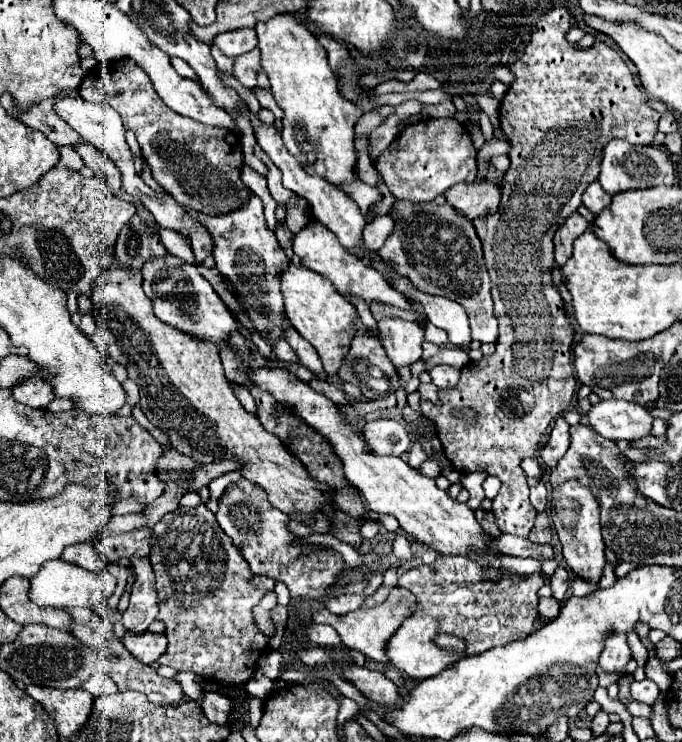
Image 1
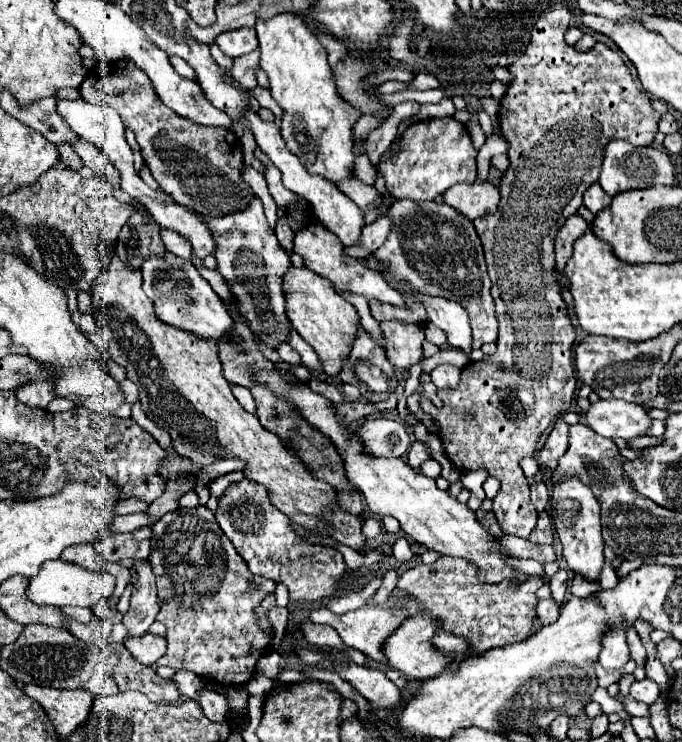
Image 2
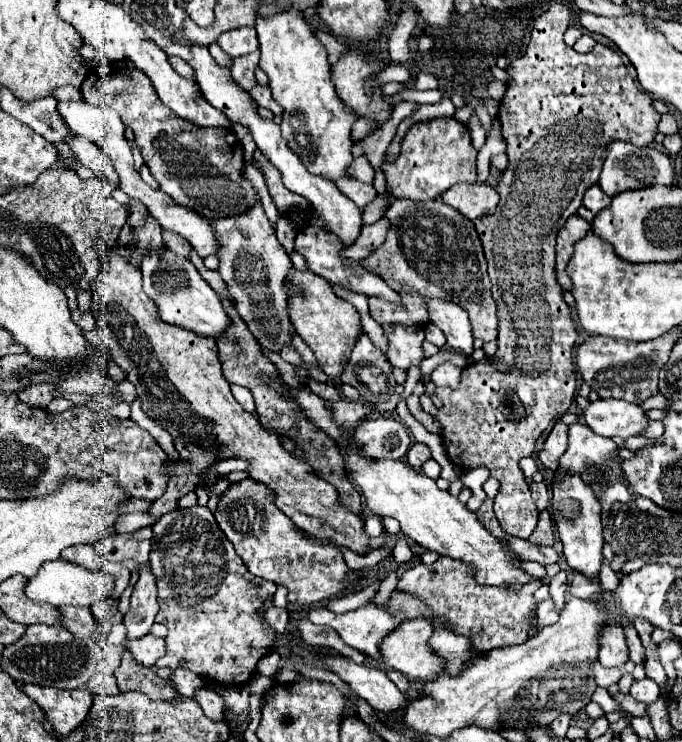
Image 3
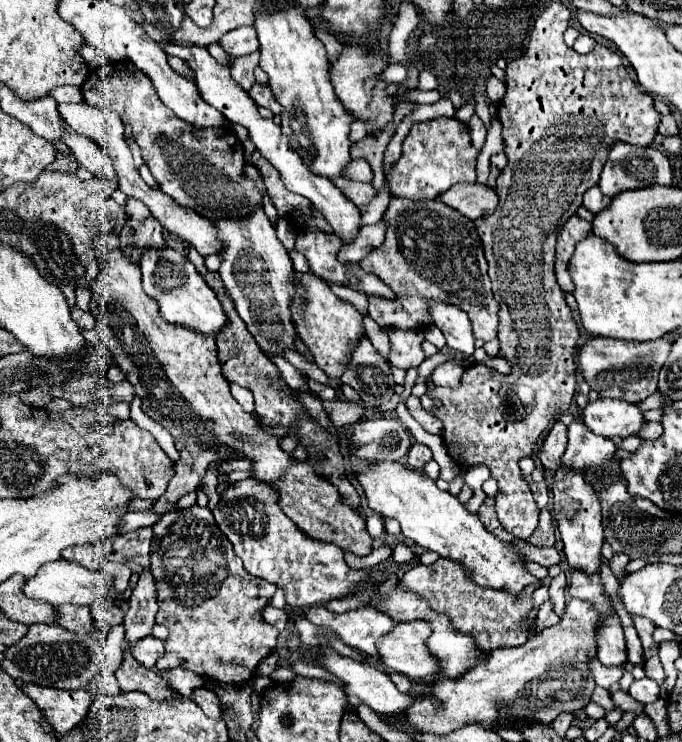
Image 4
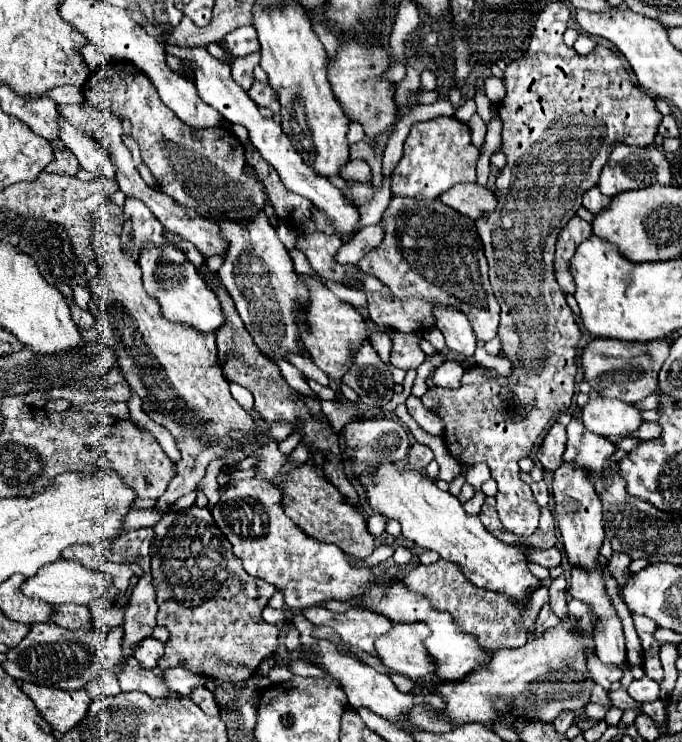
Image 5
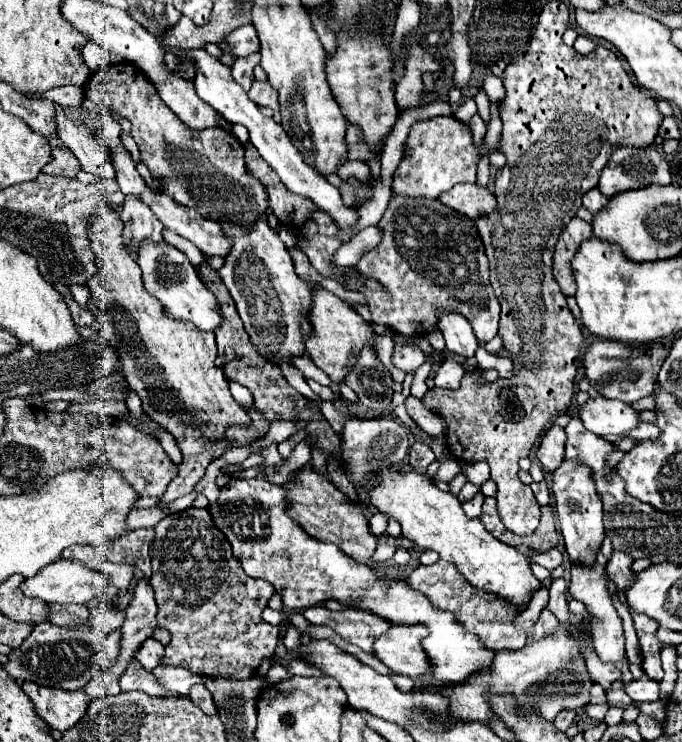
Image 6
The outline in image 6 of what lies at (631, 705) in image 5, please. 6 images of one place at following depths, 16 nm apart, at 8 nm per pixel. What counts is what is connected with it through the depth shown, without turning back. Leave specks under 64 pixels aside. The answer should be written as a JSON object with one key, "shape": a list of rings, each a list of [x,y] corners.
{"shape":[[[620,688],[620,690],[608,690],[606,696],[608,696],[610,706],[618,706],[618,708],[622,708],[622,710],[626,710],[626,708],[630,708],[630,706],[636,706],[634,700],[630,700],[630,696],[628,696],[622,688]]]}

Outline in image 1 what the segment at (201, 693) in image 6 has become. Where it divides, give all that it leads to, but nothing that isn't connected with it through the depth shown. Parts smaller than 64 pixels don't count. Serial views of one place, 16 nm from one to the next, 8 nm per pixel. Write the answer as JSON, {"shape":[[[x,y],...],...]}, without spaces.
{"shape":[[[204,692],[204,716],[212,720],[214,724],[224,724],[228,726],[232,720],[232,704],[224,694],[218,692]]]}

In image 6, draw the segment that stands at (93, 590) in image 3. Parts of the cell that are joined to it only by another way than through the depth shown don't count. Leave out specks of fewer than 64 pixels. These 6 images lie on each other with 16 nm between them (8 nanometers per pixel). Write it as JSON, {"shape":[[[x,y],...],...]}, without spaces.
{"shape":[[[56,560],[44,568],[40,568],[40,572],[32,578],[26,578],[20,586],[20,590],[30,596],[30,598],[40,598],[48,604],[68,604],[68,602],[74,602],[74,604],[88,604],[90,600],[98,598],[104,594],[104,590],[108,588],[110,580],[106,574],[102,572],[96,572],[96,570],[90,570],[90,568],[84,568],[80,562],[72,562],[72,560]]]}

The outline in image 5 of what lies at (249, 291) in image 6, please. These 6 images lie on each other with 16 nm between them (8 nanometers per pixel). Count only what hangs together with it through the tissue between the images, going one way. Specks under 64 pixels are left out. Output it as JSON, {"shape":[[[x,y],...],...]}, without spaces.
{"shape":[[[260,210],[252,220],[218,220],[218,228],[228,242],[218,270],[220,280],[232,296],[236,310],[260,352],[268,358],[284,358],[286,352],[300,352],[300,334],[292,310],[298,302],[308,302],[308,290],[296,278],[288,250],[278,240],[268,216]]]}

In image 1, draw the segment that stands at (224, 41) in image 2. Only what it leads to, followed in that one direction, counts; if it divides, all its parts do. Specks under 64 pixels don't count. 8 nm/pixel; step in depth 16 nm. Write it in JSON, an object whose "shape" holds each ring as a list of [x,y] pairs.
{"shape":[[[254,28],[224,32],[224,34],[218,34],[212,42],[212,46],[216,46],[224,56],[230,56],[230,58],[236,58],[240,54],[246,54],[246,52],[254,50],[256,44],[258,44],[258,40],[256,40]]]}

